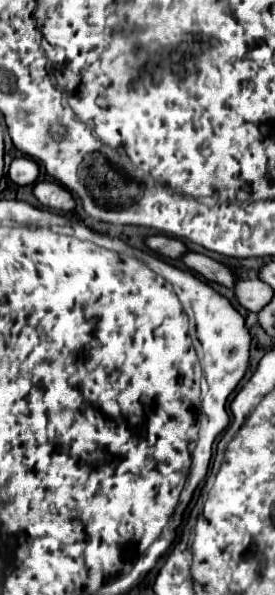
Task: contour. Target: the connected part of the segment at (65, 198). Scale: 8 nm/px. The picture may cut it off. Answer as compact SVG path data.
M51 181L37 183L33 193L39 199L39 203L47 209L53 209L53 211L71 211L71 209L75 209L73 195L65 187L61 187L59 183L51 183Z

